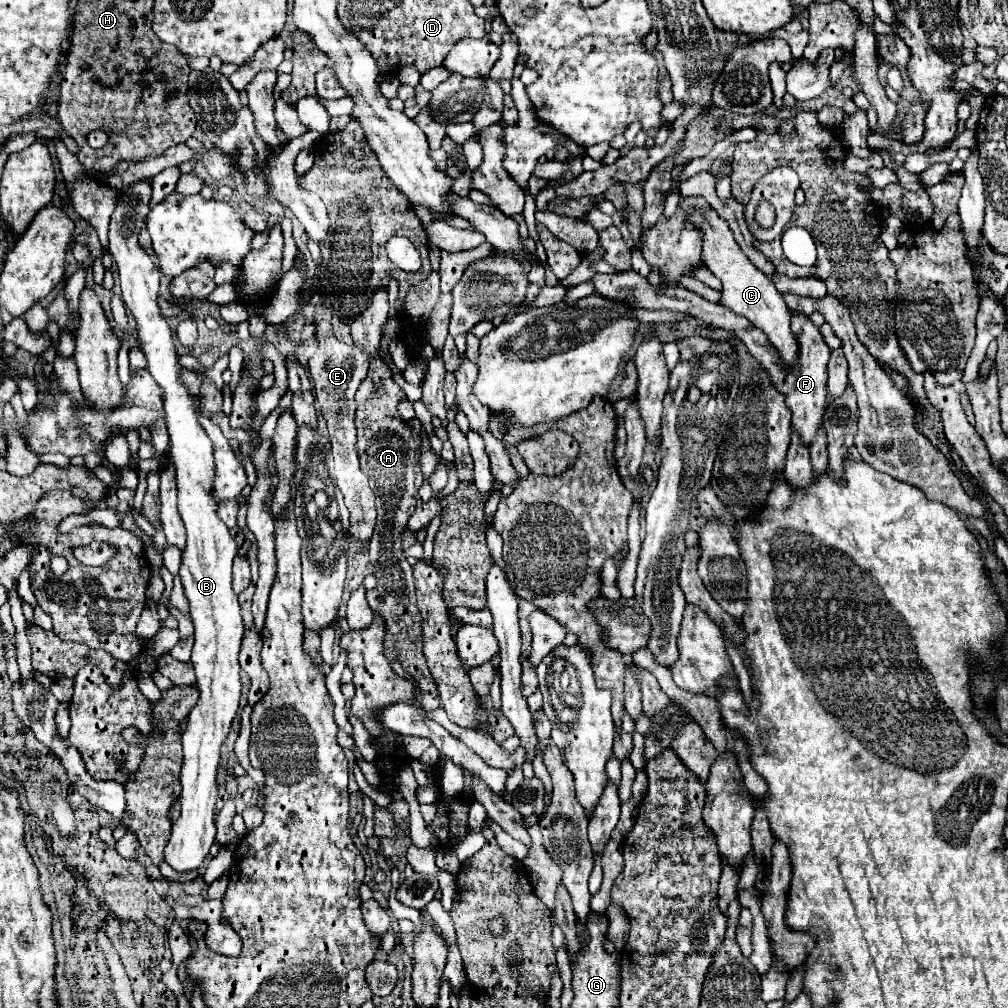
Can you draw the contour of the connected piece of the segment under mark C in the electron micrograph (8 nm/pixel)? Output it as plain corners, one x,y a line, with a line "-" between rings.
686,208
686,224
698,228
702,232
702,262
704,266
722,282
722,298
720,304
728,310
732,310
738,316
748,318
756,328
764,330
770,338
770,342
780,350
780,358
786,366
792,366
796,362
796,338
790,334
790,308
786,306
782,294
776,290
776,286
760,272
748,256
740,250
736,244
732,230
728,228
728,222
718,216
714,208
698,210
698,208

